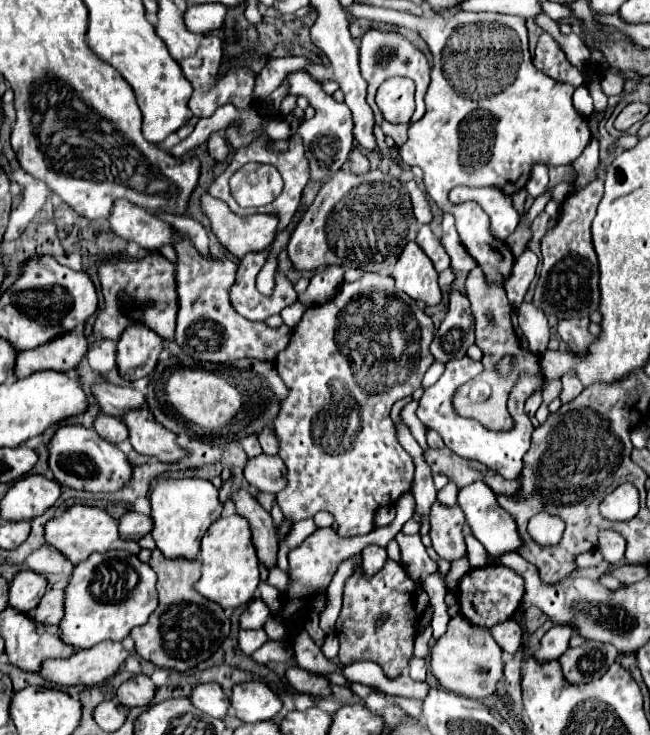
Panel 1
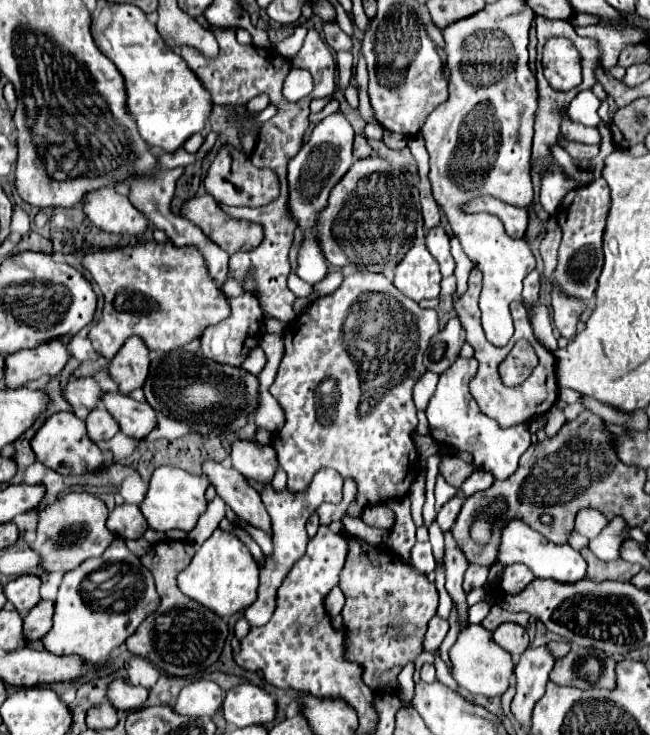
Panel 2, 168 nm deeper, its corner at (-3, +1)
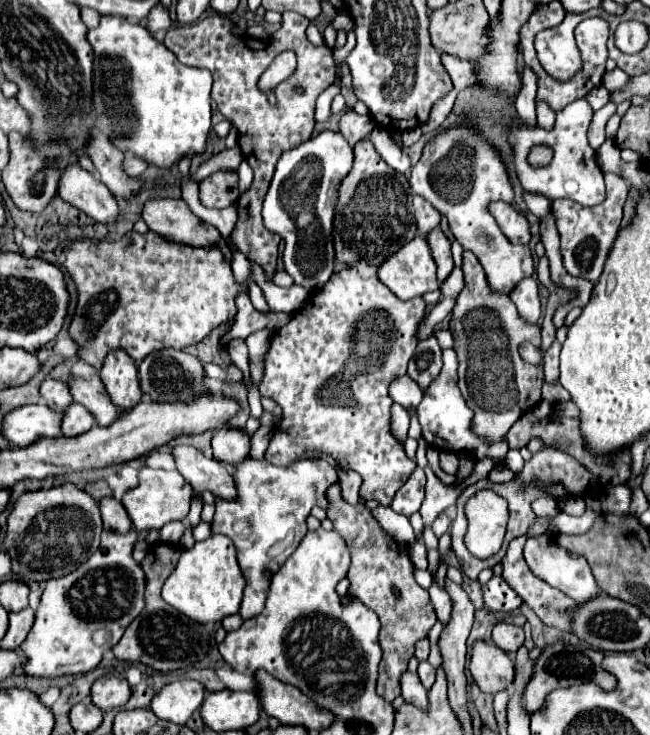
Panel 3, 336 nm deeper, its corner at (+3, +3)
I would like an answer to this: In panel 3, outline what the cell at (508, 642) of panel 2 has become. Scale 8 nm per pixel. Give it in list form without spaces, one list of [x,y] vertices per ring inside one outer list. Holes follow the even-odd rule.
[[[498,623],[492,629],[492,641],[506,653],[516,653],[522,643],[524,643],[524,631],[522,627],[508,625],[508,623]]]

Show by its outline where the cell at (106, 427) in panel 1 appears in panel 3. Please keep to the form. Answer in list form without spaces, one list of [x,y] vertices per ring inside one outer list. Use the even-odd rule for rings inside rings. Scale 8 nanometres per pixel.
[[[72,403],[72,405],[64,411],[64,421],[62,421],[64,437],[82,435],[82,433],[90,431],[94,425],[96,425],[94,415],[92,415],[86,407],[82,407],[82,405],[78,405],[78,403]]]

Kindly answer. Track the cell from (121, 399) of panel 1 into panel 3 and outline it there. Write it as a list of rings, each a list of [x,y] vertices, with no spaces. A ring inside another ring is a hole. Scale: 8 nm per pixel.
[[[50,377],[44,379],[40,385],[40,393],[46,399],[46,405],[56,411],[64,411],[72,403],[68,383],[58,381],[58,379],[50,379]]]

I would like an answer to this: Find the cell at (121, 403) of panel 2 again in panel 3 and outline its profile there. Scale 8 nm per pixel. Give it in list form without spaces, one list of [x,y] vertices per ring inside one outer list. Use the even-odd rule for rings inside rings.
[[[72,377],[70,393],[74,397],[74,403],[84,405],[96,417],[100,427],[108,427],[110,423],[114,423],[124,415],[122,407],[114,407],[114,403],[110,403],[110,397],[106,395],[106,389],[100,377],[92,377],[92,379]]]

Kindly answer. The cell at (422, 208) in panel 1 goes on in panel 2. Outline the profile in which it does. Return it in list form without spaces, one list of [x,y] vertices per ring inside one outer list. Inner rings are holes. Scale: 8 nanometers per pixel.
[[[428,179],[426,181],[420,181],[418,185],[418,191],[420,191],[420,203],[422,203],[422,215],[424,215],[424,227],[426,229],[432,229],[436,225],[440,225],[440,209],[432,197],[432,191],[430,191],[430,185],[428,185]]]

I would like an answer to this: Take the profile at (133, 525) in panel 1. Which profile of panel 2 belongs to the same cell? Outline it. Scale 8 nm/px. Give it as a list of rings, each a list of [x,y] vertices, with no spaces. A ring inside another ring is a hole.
[[[118,505],[116,509],[112,509],[108,513],[108,521],[106,521],[108,529],[120,537],[120,539],[140,539],[144,535],[144,531],[148,529],[146,521],[142,519],[142,513],[136,505]]]

